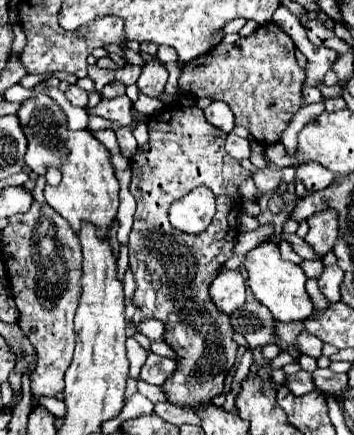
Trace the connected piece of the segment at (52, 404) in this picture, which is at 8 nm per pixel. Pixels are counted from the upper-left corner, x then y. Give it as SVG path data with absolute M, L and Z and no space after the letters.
M41 397L39 402L56 417L63 417L66 412L66 405L64 401L58 400L54 397Z

